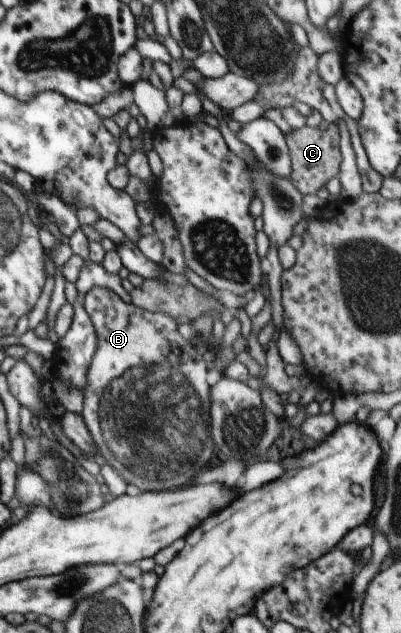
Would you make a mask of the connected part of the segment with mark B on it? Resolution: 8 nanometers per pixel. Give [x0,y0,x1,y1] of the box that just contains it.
[81,286,218,490]

